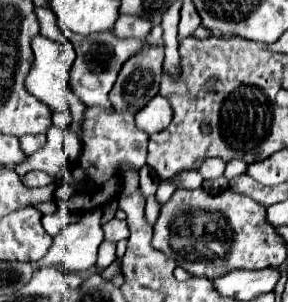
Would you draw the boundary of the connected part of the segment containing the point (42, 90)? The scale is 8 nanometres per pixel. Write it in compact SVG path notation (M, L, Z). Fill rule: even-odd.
M37 34L31 42L33 46L33 54L35 54L35 60L33 60L33 66L31 66L31 72L27 74L25 78L25 90L35 96L37 100L41 100L43 104L47 104L51 108L51 112L63 112L67 110L73 118L73 130L75 134L79 136L79 130L81 130L81 116L83 116L83 110L85 106L81 104L81 100L69 90L69 82L67 82L67 74L71 70L71 64L75 60L75 52L71 46L67 44L59 44L59 42L53 42L53 40L47 40L45 36Z

